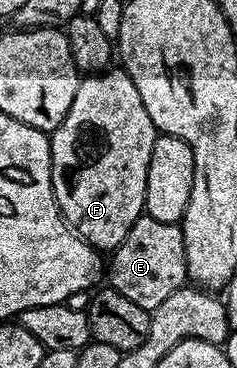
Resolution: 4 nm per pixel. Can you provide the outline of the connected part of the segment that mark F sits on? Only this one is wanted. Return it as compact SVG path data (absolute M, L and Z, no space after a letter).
M106 69L100 73L89 73L77 84L75 101L67 109L67 117L52 132L49 152L51 153L51 181L53 196L65 222L87 240L95 249L105 253L119 246L123 237L135 225L135 221L145 209L145 190L147 189L147 165L151 161L151 149L158 137L157 126L151 121L151 113L135 89L124 69Z

